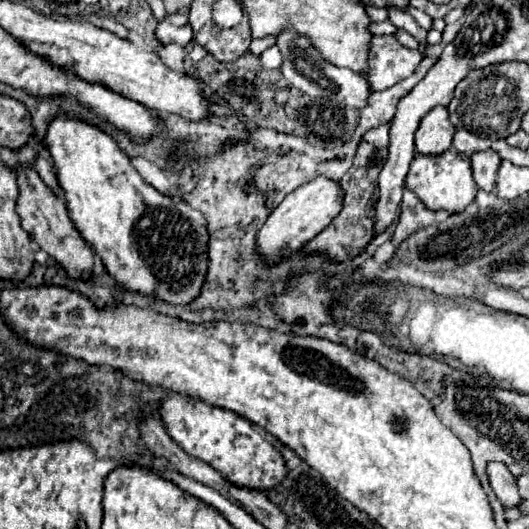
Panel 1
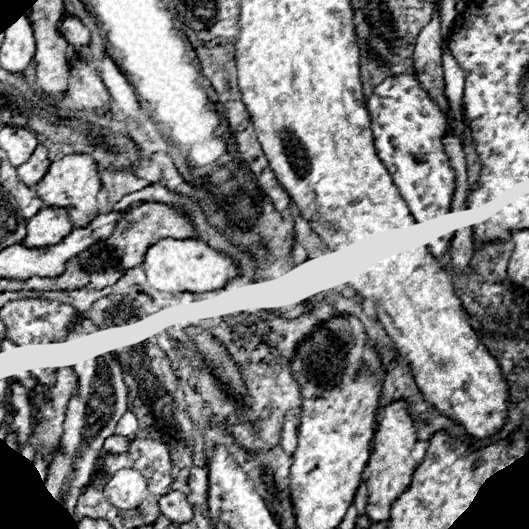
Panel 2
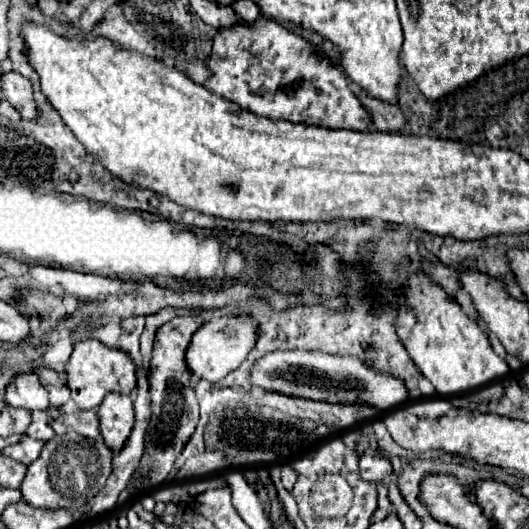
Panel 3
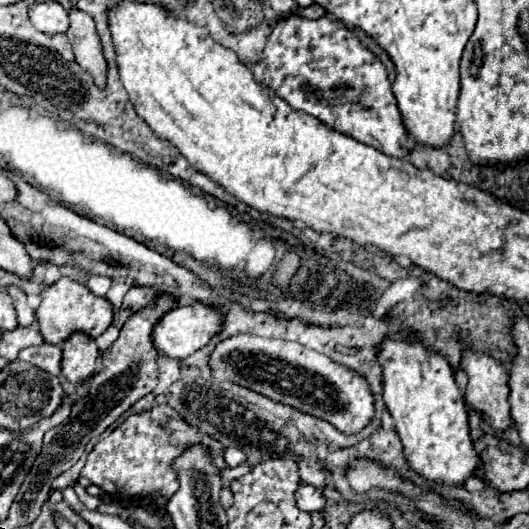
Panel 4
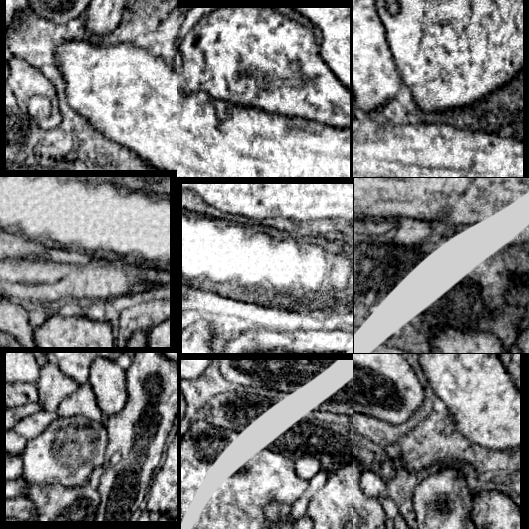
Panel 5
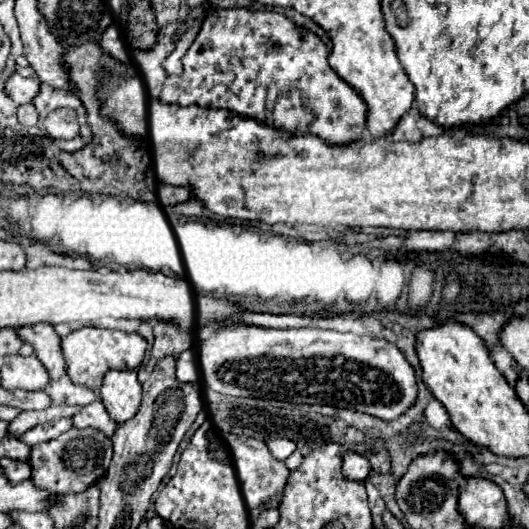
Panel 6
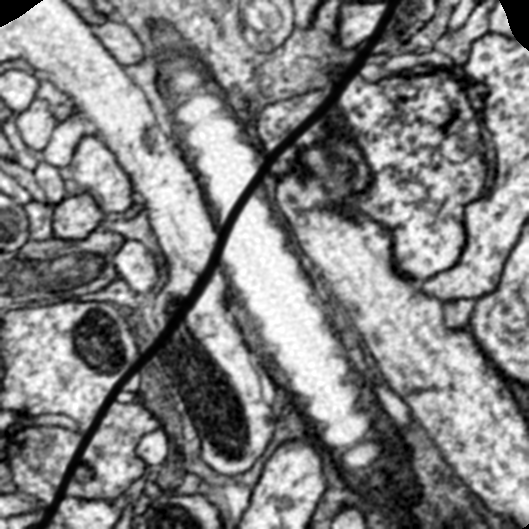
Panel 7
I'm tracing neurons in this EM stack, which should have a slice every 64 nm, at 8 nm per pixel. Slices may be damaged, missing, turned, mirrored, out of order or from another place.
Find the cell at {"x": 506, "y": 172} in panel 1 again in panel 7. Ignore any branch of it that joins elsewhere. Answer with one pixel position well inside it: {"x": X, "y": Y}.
{"x": 35, "y": 124}

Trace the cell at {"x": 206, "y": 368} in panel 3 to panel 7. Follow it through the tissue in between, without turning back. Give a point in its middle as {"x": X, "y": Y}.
{"x": 134, "y": 264}

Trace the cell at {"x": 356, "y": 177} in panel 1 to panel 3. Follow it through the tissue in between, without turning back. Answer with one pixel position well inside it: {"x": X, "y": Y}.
{"x": 176, "y": 409}

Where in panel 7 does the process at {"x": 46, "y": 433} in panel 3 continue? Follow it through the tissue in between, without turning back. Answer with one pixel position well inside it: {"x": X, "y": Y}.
{"x": 46, "y": 178}

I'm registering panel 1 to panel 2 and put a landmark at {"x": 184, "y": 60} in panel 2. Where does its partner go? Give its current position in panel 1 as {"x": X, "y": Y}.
{"x": 454, "y": 356}

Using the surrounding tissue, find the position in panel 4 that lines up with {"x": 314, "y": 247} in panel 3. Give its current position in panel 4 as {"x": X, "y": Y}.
{"x": 316, "y": 252}

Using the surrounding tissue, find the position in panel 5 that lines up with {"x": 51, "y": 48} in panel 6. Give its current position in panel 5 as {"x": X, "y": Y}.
{"x": 32, "y": 32}

